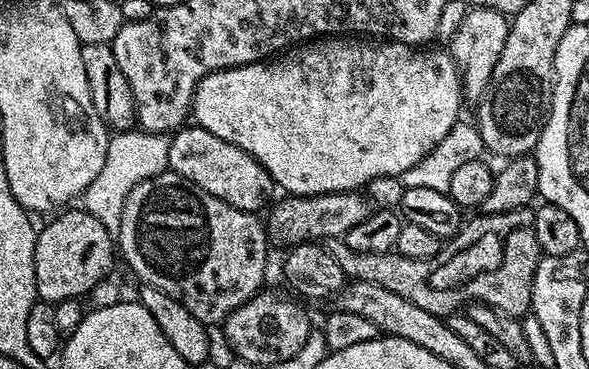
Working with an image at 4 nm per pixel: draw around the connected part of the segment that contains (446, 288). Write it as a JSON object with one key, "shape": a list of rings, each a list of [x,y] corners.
{"shape":[[[532,207],[490,216],[477,214],[474,220],[466,219],[457,233],[448,242],[442,243],[441,249],[429,260],[403,258],[403,254],[395,250],[383,254],[359,254],[359,250],[351,250],[351,246],[347,246],[344,239],[324,241],[323,247],[331,254],[331,258],[335,258],[335,262],[339,262],[343,274],[349,280],[375,282],[375,286],[392,290],[402,298],[407,298],[407,302],[415,302],[415,306],[420,306],[436,316],[448,318],[476,302],[503,310],[503,314],[508,316],[521,318],[531,309],[531,286],[537,264],[543,255],[535,238],[533,214]]]}

